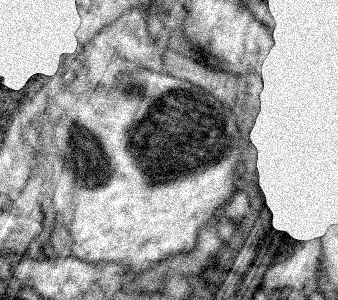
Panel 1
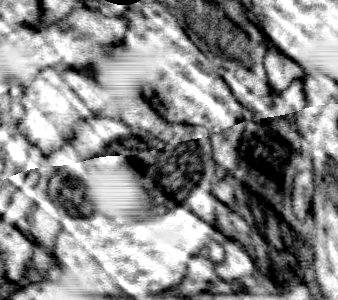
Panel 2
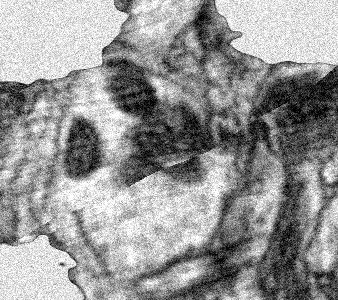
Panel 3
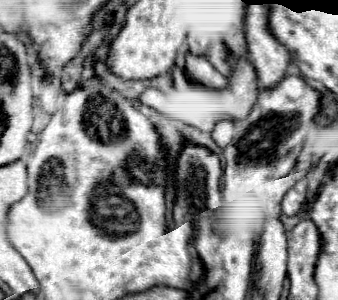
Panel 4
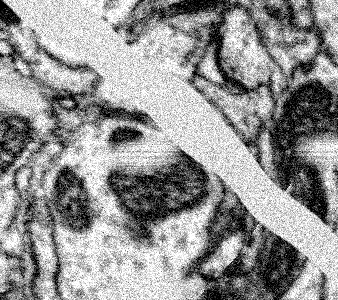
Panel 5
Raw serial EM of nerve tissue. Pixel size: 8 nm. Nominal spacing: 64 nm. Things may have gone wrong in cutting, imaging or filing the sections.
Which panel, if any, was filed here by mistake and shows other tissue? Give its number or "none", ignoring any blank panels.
none

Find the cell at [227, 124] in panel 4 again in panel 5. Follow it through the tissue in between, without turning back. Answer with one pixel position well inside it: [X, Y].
[264, 142]

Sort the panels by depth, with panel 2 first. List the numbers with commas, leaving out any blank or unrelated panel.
2, 1, 5, 3, 4

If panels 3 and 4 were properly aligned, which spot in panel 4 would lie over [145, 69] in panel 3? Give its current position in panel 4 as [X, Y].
[119, 102]

